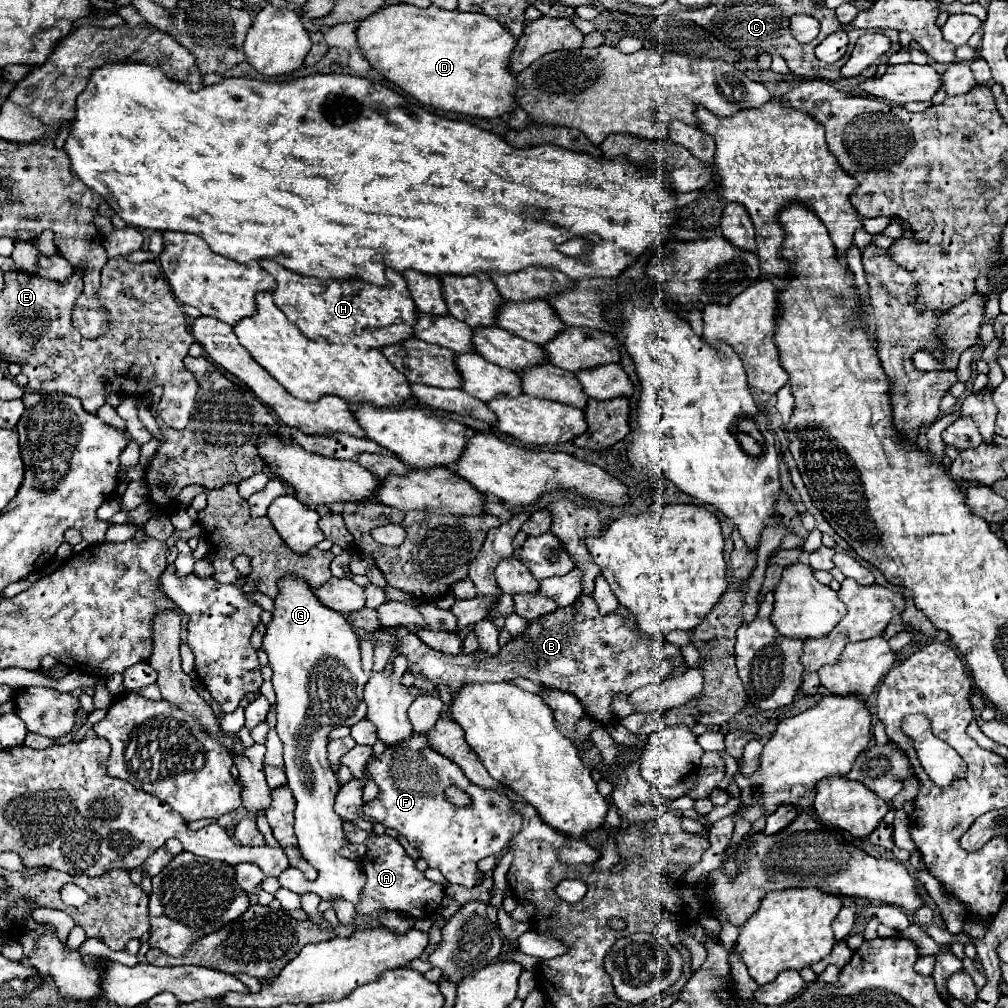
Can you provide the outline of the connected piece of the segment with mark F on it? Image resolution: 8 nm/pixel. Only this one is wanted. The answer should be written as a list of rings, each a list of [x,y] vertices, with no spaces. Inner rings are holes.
[[[412,736],[402,744],[386,748],[374,764],[368,764],[368,772],[380,788],[376,800],[364,804],[364,816],[374,822],[394,828],[398,834],[406,836],[408,842],[422,852],[422,858],[430,868],[444,874],[450,884],[472,888],[482,878],[478,862],[486,856],[498,854],[508,848],[512,836],[520,830],[520,816],[512,812],[512,800],[498,790],[482,790],[472,784],[460,766],[428,746],[426,736]],[[458,786],[466,790],[472,798],[470,808],[458,808],[446,804],[444,788]]]

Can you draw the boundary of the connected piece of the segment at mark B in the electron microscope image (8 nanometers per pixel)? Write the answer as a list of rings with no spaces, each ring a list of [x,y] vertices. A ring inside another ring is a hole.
[[[582,596],[572,606],[558,608],[548,616],[532,620],[526,632],[502,646],[500,654],[494,658],[482,654],[480,650],[474,656],[450,656],[444,652],[436,652],[404,626],[390,630],[380,628],[374,632],[372,640],[378,644],[390,644],[398,654],[406,656],[406,670],[414,676],[424,676],[434,684],[446,684],[452,690],[462,684],[508,682],[516,676],[524,676],[544,688],[570,692],[580,700],[580,704],[584,704],[586,714],[602,726],[612,722],[610,702],[616,692],[630,694],[636,688],[662,682],[664,676],[674,668],[684,666],[678,646],[666,640],[662,642],[642,636],[616,612],[600,616],[592,596]]]

